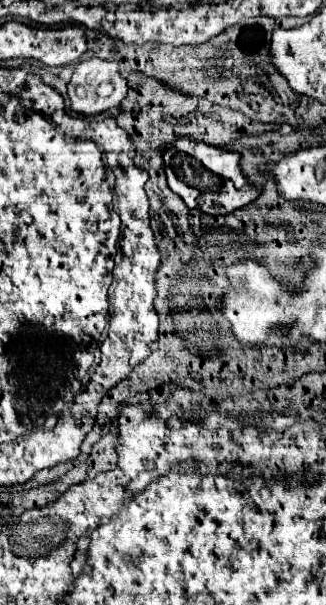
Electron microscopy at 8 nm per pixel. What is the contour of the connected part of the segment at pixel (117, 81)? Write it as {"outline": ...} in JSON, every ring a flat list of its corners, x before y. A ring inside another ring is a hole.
{"outline":[[91,57,91,59,81,61,75,67,75,73,73,73,71,81,67,83,67,93,69,93,69,99,71,99,71,109,75,113,97,115,97,113,103,113,107,109,117,107,125,99,125,95,127,95,127,81,121,77,117,63]]}

